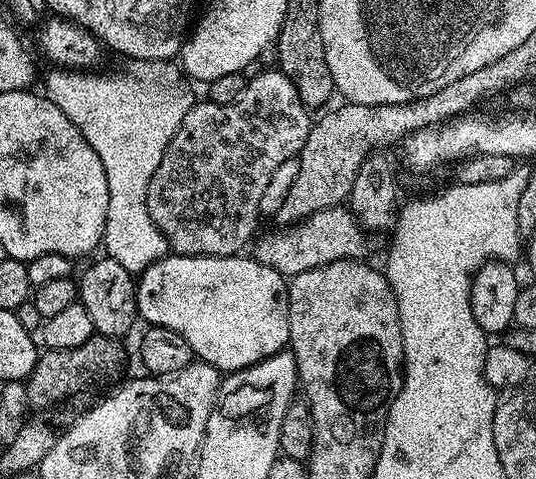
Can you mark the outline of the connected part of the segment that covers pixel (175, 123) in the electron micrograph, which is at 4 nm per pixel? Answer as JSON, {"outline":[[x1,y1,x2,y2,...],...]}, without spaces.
{"outline":[[130,61,127,73,98,73,99,71,75,71,61,67,51,68,46,77,45,96,50,98,84,135,84,139,100,155,102,176,108,179,108,215,102,226,102,245,105,256,116,259,124,271,141,275,148,266,171,252,166,237,152,223,148,215,148,183,164,159,172,135,180,127,184,115,195,104,196,97,190,94,191,86,181,68,170,61]]}

